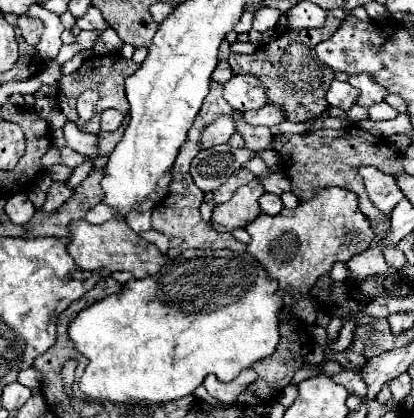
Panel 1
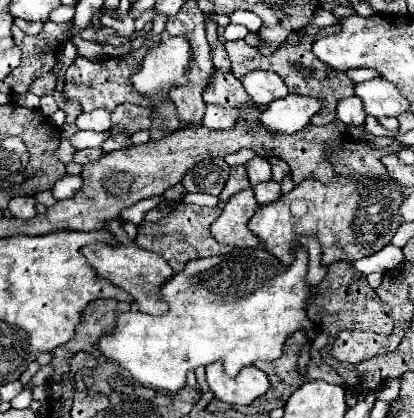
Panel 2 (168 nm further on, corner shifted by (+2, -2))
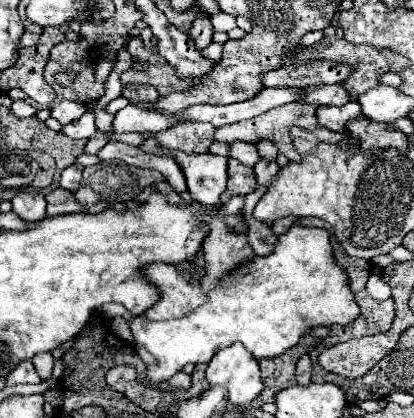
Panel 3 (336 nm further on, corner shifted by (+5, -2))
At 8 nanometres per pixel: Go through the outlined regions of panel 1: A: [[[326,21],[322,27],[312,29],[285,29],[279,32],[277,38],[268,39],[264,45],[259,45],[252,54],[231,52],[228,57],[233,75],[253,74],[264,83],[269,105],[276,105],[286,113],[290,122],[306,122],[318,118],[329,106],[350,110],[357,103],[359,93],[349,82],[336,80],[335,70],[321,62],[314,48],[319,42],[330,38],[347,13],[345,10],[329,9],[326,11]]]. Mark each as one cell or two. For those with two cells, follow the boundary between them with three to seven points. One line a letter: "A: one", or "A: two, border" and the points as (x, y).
A: two, border (335, 79), (328, 86), (324, 95), (329, 105)

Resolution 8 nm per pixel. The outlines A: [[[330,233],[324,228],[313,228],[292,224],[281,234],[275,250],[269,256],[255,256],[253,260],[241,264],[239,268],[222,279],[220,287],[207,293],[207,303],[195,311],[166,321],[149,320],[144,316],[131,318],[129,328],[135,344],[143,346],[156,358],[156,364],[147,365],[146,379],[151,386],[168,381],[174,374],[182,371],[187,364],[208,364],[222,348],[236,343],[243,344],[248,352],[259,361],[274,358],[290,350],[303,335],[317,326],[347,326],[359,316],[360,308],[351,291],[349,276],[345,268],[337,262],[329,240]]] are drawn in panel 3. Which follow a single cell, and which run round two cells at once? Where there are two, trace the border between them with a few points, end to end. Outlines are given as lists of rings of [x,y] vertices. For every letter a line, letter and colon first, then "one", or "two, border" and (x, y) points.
A: one

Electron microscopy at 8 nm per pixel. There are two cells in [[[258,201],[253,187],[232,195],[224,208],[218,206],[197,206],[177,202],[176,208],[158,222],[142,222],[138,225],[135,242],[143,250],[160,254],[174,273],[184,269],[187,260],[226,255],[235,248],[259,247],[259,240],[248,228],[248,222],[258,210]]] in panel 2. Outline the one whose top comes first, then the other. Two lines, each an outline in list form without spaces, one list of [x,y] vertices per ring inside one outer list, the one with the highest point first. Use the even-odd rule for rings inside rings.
[[[253,187],[236,192],[221,209],[220,216],[210,225],[212,237],[220,244],[235,248],[259,247],[258,238],[248,228],[248,222],[258,207]]]
[[[182,201],[177,202],[176,208],[162,220],[152,223],[144,221],[138,225],[138,236],[136,236],[135,242],[143,250],[160,254],[174,270],[174,273],[177,273],[184,269],[187,260],[226,255],[235,249],[235,246],[220,244],[210,233],[210,225],[220,214],[221,209],[215,205],[197,206]]]

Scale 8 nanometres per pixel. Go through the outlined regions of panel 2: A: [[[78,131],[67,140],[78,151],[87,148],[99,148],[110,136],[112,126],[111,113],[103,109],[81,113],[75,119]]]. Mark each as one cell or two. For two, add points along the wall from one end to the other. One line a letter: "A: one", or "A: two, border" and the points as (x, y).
A: two, border (79, 129), (93, 129), (99, 132), (108, 131)

